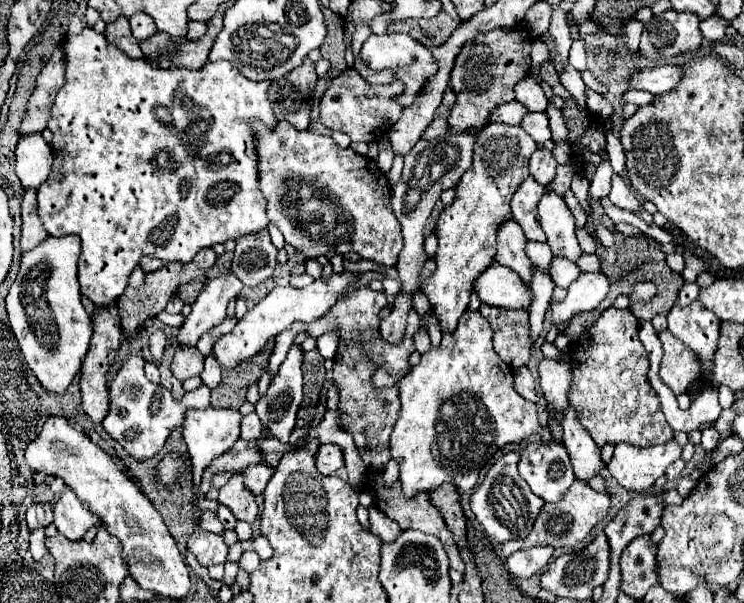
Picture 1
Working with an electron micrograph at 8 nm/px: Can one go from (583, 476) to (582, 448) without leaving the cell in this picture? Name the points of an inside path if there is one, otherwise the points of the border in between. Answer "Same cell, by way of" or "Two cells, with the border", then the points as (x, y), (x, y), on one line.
Same cell, by way of (583, 462)

